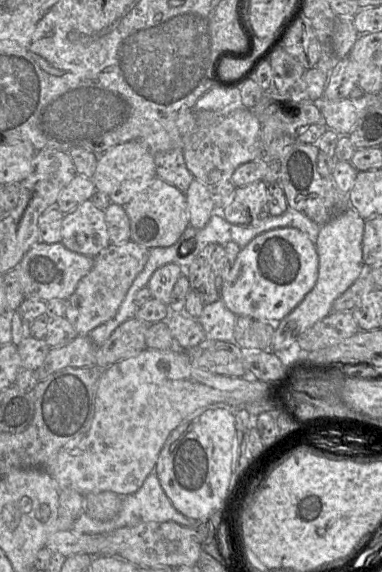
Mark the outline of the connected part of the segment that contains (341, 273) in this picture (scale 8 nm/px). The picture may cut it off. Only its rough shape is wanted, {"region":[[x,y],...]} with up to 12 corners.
{"region":[[349,208],[322,225],[318,278],[279,323],[286,350],[332,312],[366,270],[365,219]]}

